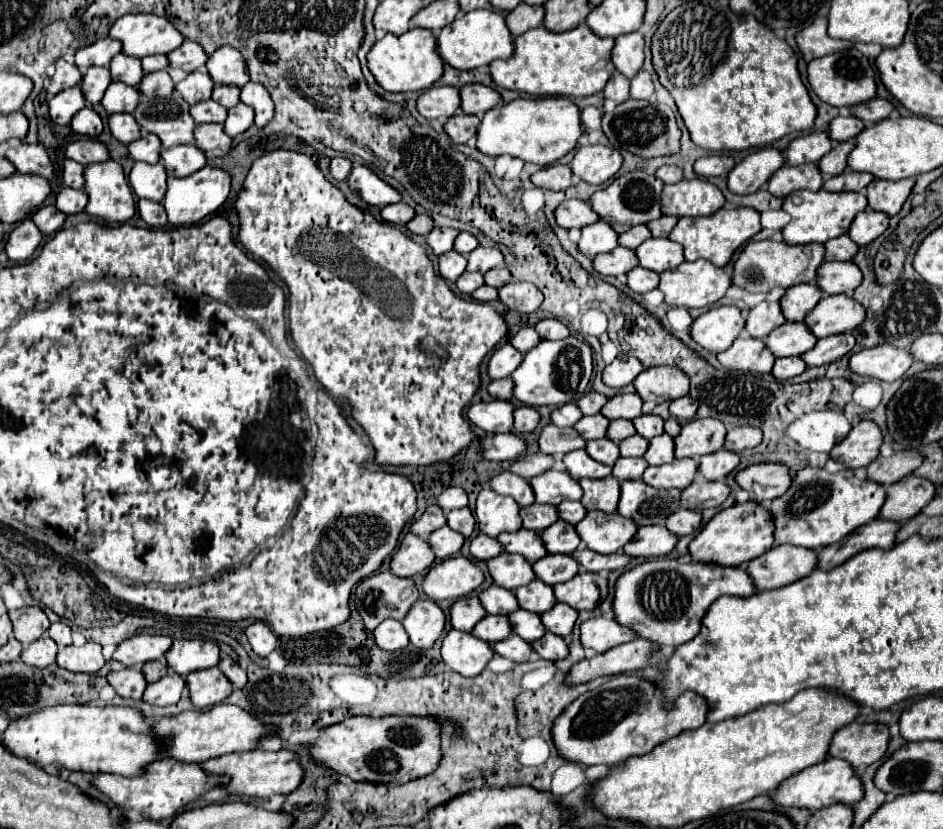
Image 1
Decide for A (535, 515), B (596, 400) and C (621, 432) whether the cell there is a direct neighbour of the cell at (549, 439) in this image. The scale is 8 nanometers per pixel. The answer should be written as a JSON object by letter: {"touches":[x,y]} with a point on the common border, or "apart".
{"A":"apart","B":"apart","C":"apart"}

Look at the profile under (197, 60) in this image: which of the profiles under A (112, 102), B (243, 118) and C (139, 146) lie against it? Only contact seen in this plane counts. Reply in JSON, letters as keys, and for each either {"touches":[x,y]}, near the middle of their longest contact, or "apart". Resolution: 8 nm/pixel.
{"A":"apart","B":"apart","C":"apart"}

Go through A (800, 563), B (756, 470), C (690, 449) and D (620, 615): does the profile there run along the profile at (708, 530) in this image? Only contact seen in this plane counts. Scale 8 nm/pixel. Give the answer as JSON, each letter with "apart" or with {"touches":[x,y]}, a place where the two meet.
{"A":{"touches":[758,555]},"B":{"touches":[757,502]},"C":"apart","D":{"touches":[717,566]}}

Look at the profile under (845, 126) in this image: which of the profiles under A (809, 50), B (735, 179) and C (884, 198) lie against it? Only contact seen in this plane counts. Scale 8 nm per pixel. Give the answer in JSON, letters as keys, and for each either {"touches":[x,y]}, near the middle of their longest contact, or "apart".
{"A":"apart","B":"apart","C":"apart"}

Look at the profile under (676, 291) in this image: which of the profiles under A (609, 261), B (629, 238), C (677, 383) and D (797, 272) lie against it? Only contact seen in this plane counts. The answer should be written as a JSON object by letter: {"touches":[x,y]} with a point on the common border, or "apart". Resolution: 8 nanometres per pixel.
{"A":"apart","B":"apart","C":"apart","D":{"touches":[729,276]}}

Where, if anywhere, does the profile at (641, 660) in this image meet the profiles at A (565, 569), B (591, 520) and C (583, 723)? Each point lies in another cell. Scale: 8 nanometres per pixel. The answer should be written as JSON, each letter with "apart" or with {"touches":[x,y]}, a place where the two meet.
{"A":"apart","B":"apart","C":{"touches":[623,673]}}

